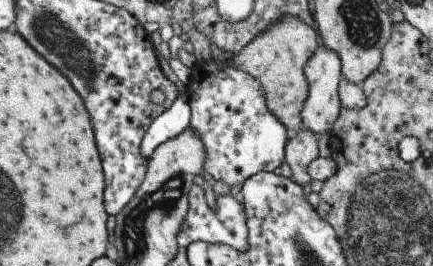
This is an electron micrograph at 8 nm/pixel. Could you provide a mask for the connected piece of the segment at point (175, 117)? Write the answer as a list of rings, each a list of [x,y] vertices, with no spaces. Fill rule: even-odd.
[[[187,92],[178,94],[173,104],[163,110],[145,131],[142,141],[140,142],[139,152],[145,158],[145,162],[149,160],[149,156],[153,154],[153,150],[165,140],[169,140],[177,134],[181,134],[183,129],[187,128],[191,116],[189,104],[187,104]]]

